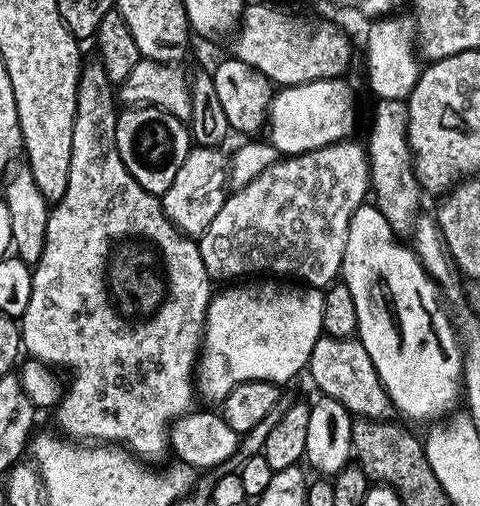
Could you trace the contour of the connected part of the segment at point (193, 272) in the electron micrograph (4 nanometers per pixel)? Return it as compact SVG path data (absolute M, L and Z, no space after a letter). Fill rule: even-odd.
M95 60L95 62L88 61L84 65L81 76L79 77L79 91L77 92L77 112L75 113L75 123L73 124L73 152L69 160L69 188L65 188L65 196L61 196L59 202L54 203L50 207L51 215L47 221L47 231L45 232L45 248L41 252L39 261L34 263L31 271L31 283L33 284L33 292L29 296L29 308L25 308L23 317L21 319L21 346L24 351L27 350L32 359L36 362L44 362L46 366L52 368L60 368L64 366L65 369L71 370L71 383L68 381L65 386L65 393L59 400L59 405L54 411L55 418L59 421L59 426L64 435L71 440L90 440L95 444L122 444L126 449L130 450L132 454L138 456L143 460L152 460L151 458L159 458L163 453L168 453L169 450L169 431L176 420L186 414L192 413L195 400L197 401L197 387L196 387L196 369L200 357L200 349L203 344L203 334L206 328L207 309L213 297L213 279L211 273L205 268L205 260L201 260L201 252L199 251L199 243L194 238L190 238L188 234L182 234L180 230L173 225L167 218L167 213L163 211L163 203L156 195L145 192L145 188L141 188L141 184L137 184L137 180L133 180L133 176L125 168L125 164L121 160L121 156L117 152L117 140L115 139L115 120L117 117L117 106L113 101L113 84L107 78L107 73L103 67L102 61Z

